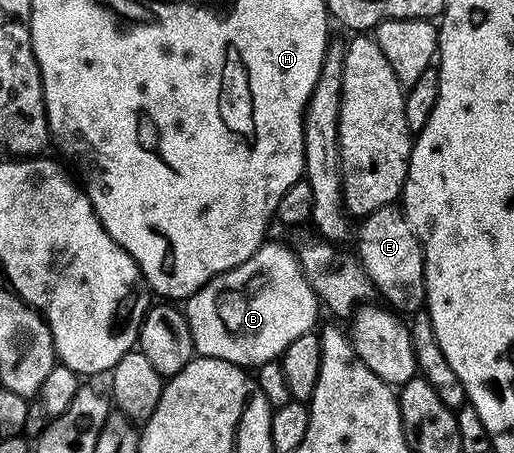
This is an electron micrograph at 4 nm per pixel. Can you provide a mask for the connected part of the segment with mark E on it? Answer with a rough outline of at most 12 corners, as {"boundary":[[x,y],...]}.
{"boundary":[[392,207],[358,225],[361,267],[392,309],[422,309],[425,261]]}

